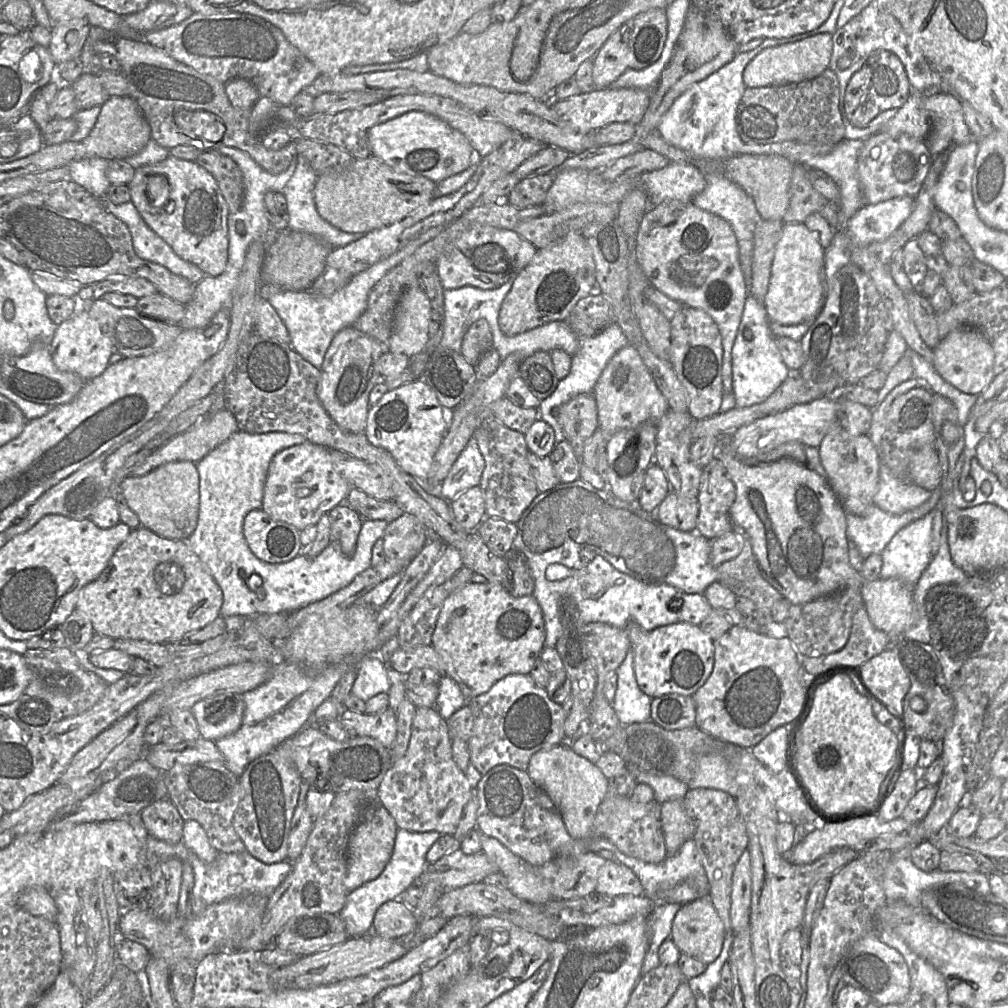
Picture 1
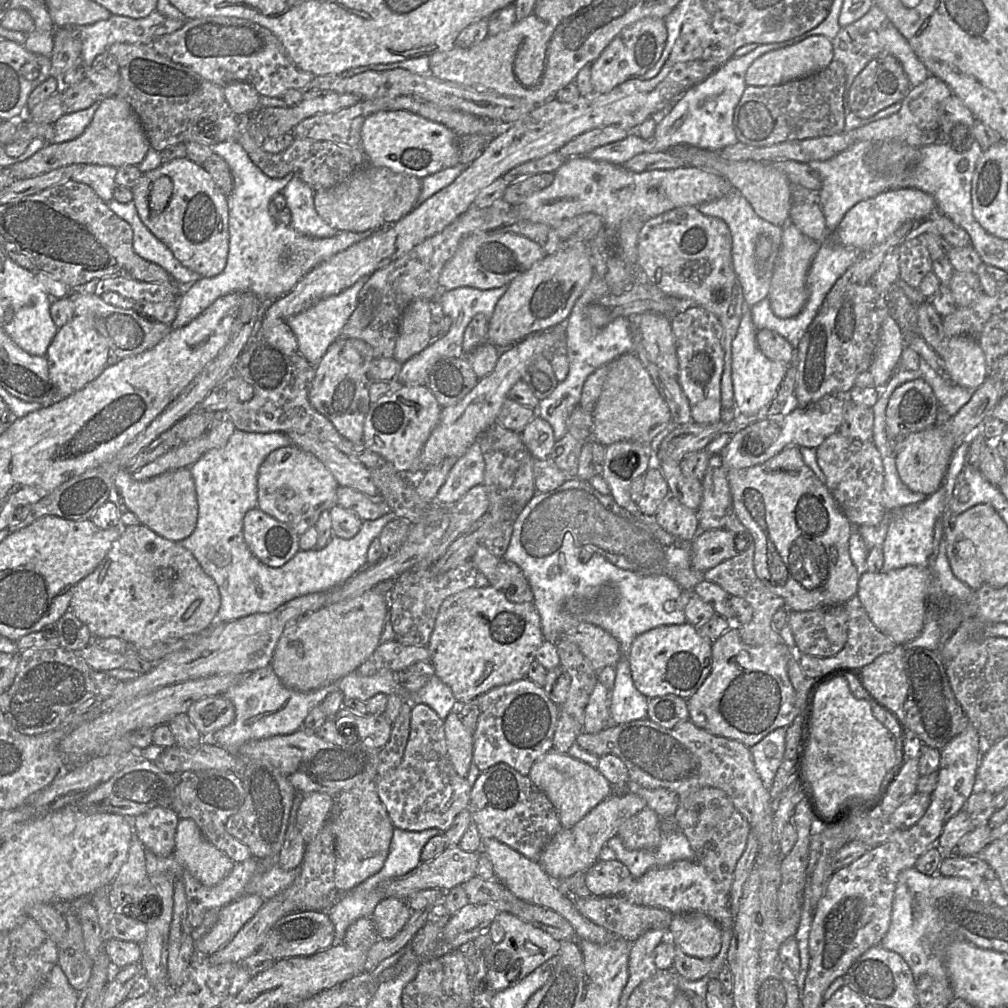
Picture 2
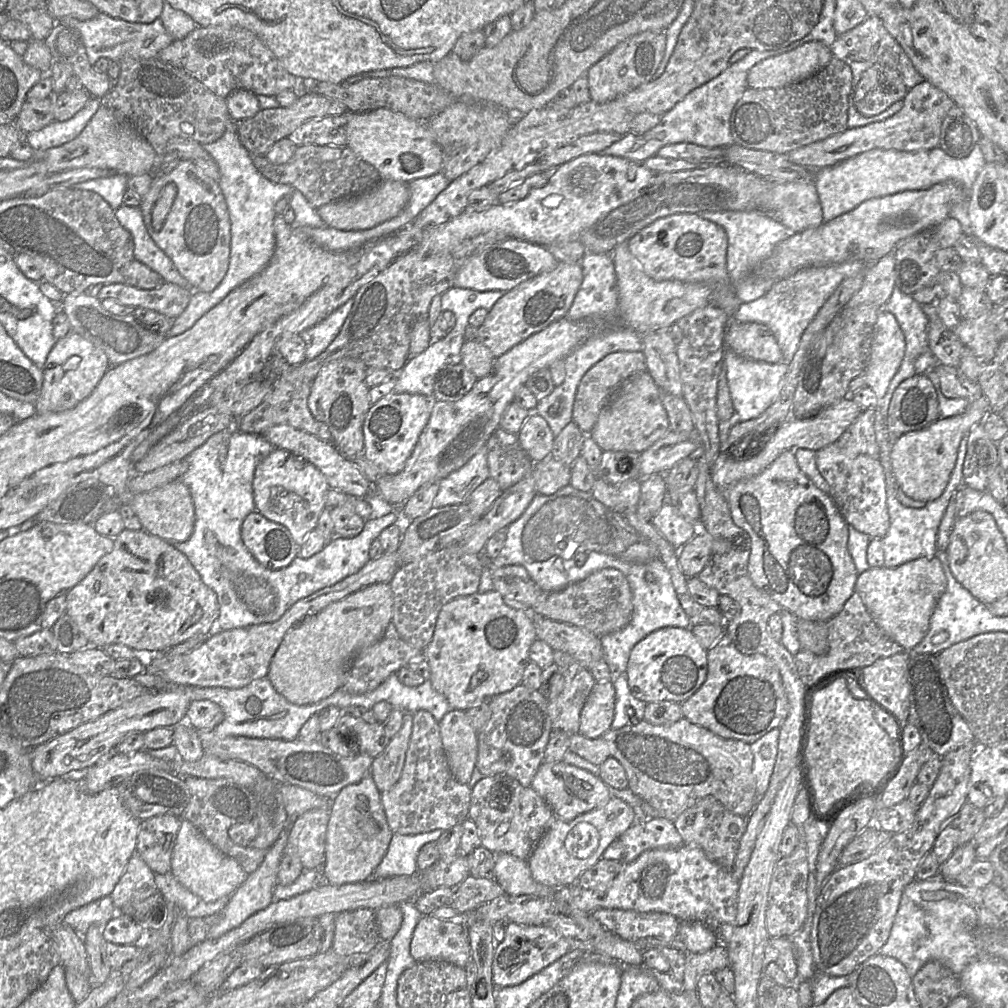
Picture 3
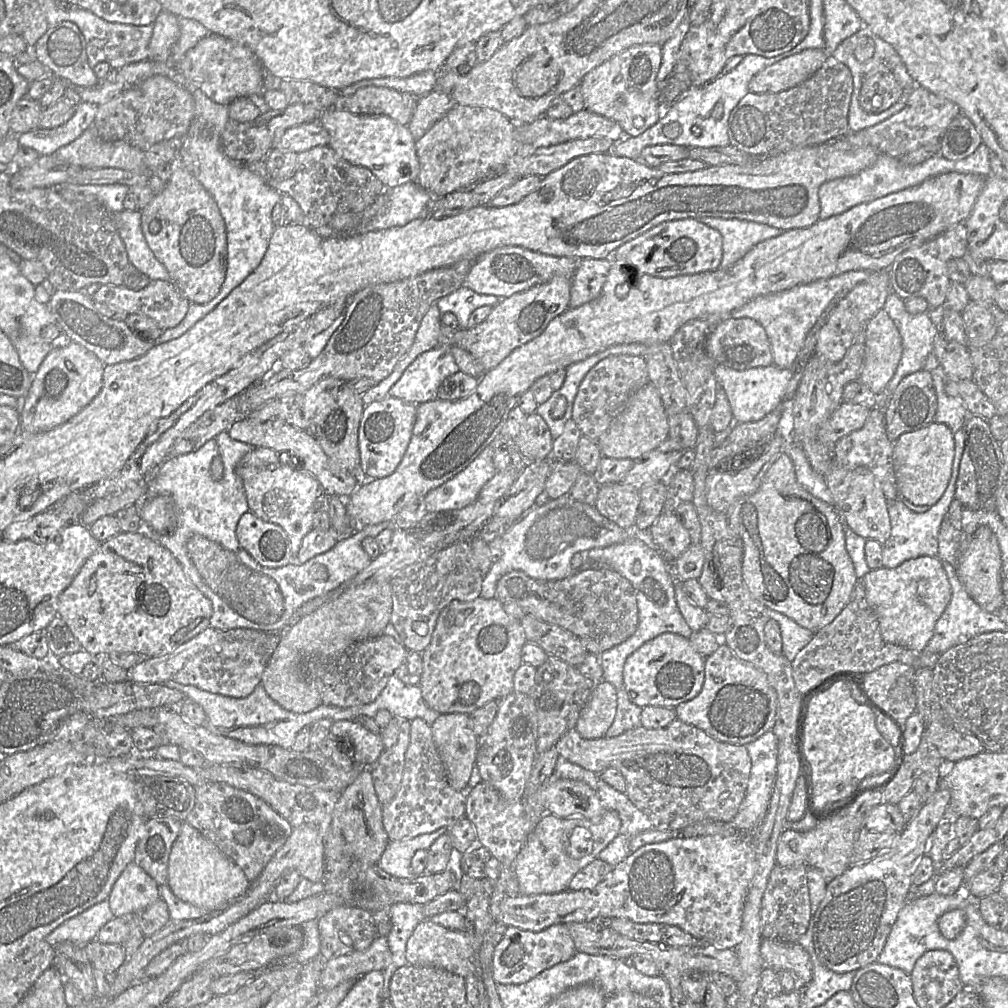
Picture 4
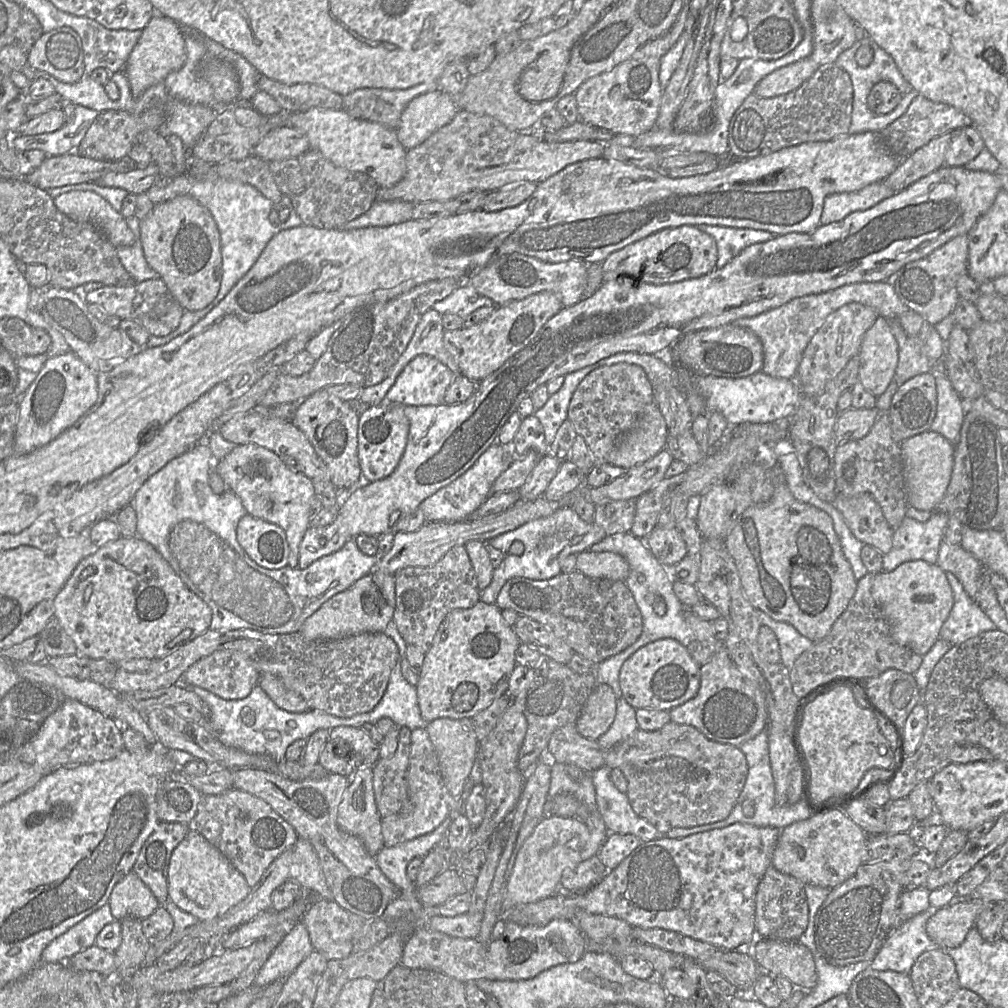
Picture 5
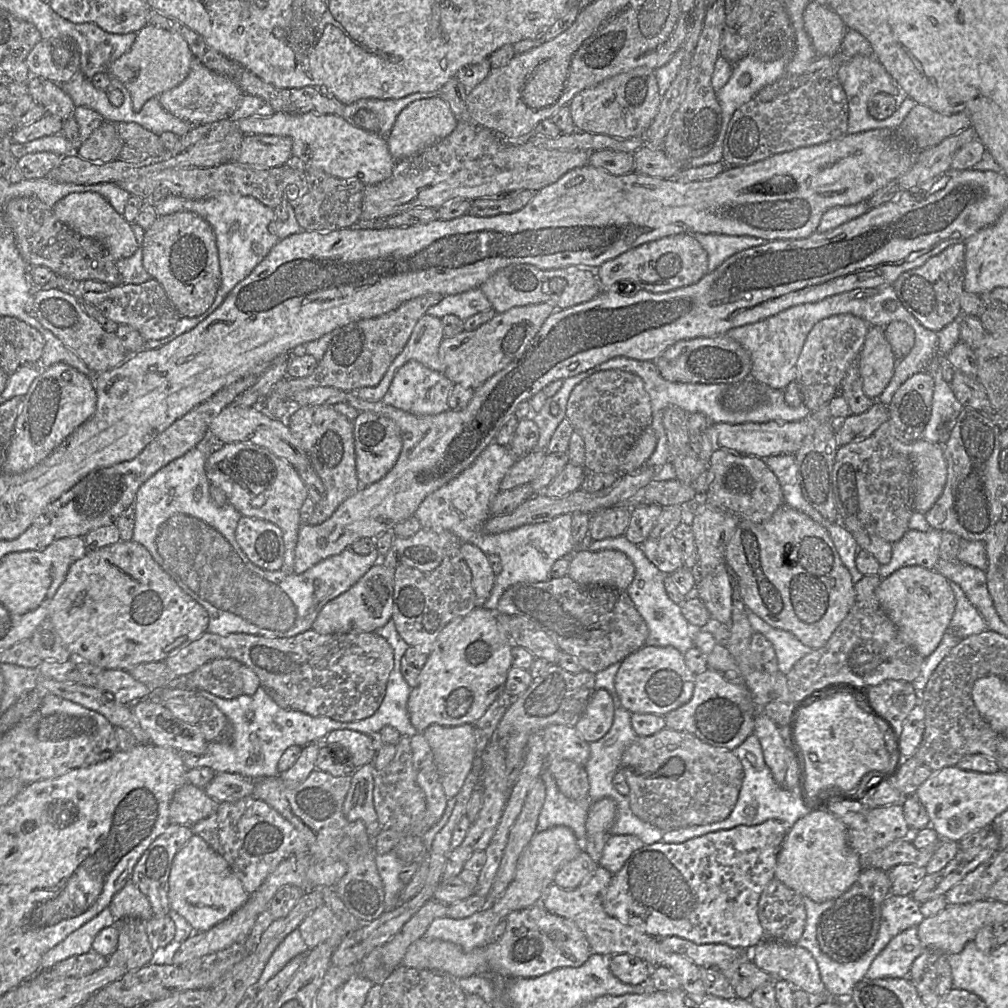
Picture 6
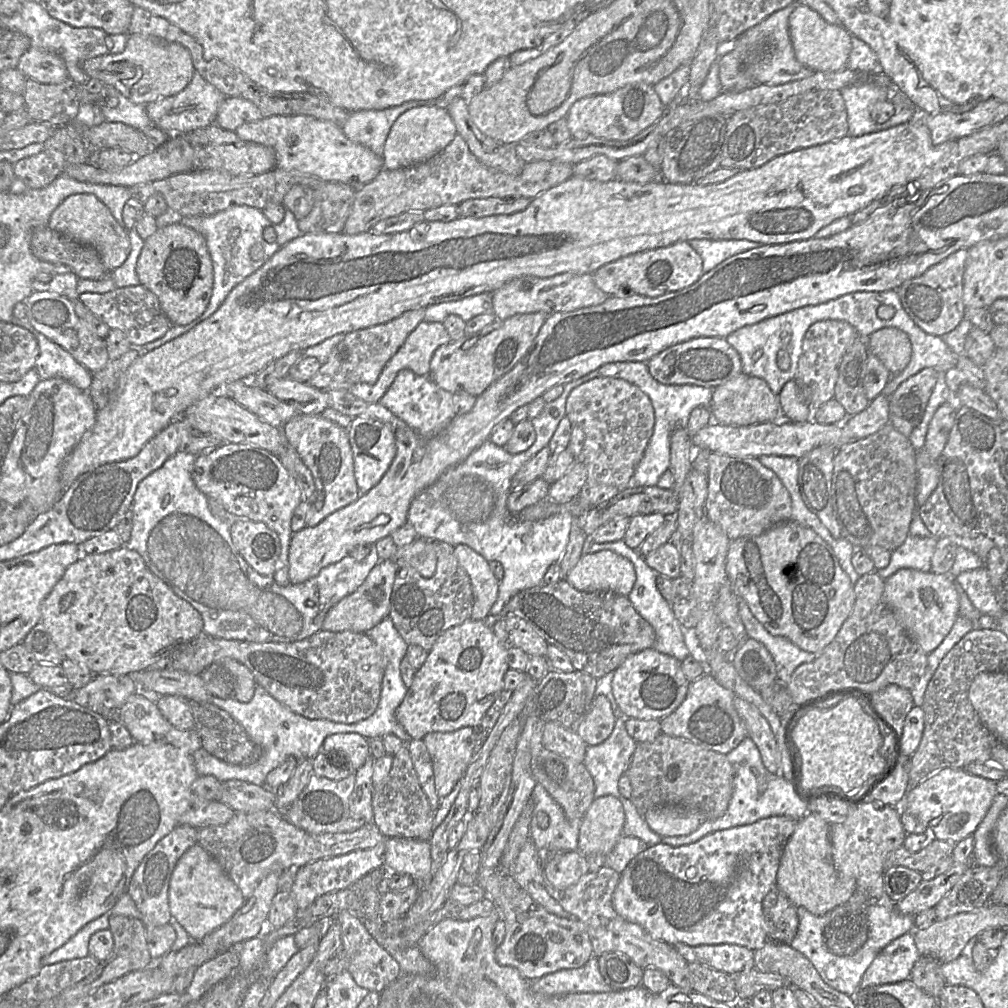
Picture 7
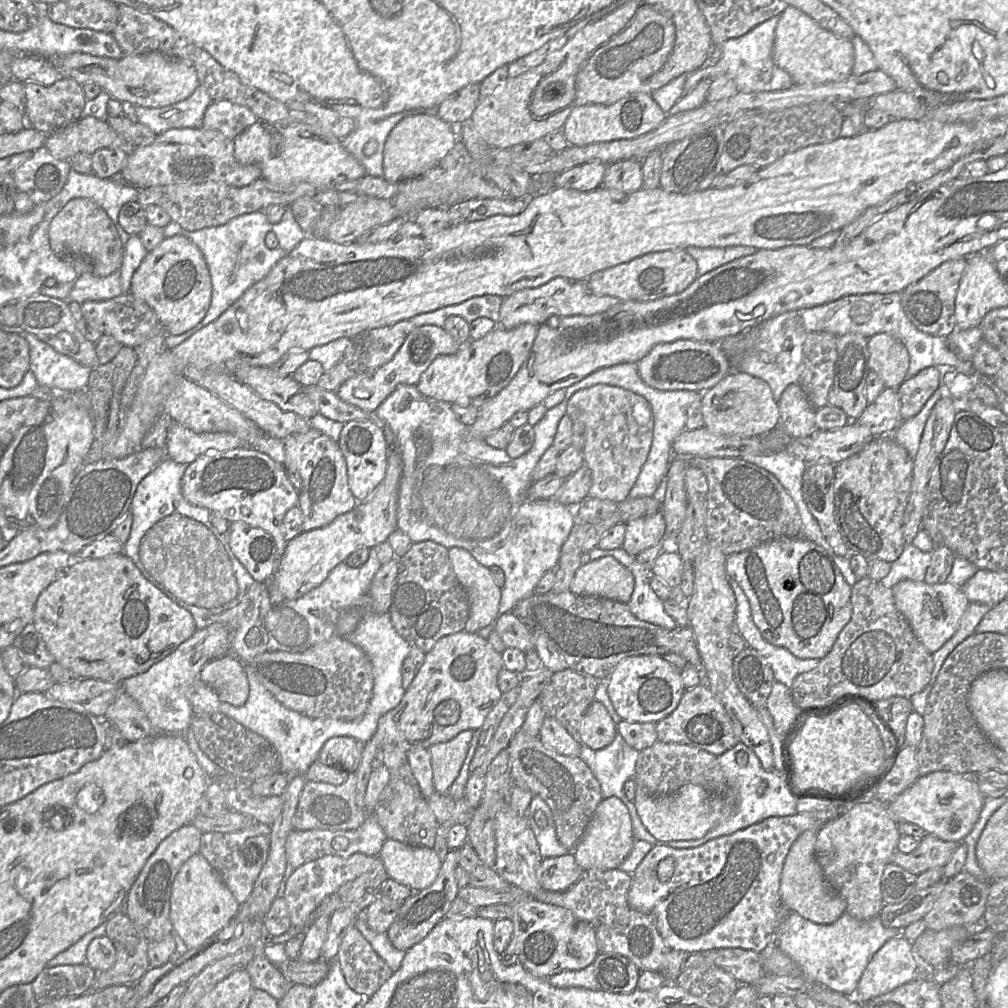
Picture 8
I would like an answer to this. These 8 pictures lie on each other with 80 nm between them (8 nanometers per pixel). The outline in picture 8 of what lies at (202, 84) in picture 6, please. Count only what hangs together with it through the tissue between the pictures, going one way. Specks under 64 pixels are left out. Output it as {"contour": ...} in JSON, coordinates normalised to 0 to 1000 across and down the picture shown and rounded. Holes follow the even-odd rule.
{"contour":[[[197,83],[190,94],[174,103],[157,107],[134,105],[134,120],[155,134],[168,128],[196,126],[210,100],[204,88]]]}

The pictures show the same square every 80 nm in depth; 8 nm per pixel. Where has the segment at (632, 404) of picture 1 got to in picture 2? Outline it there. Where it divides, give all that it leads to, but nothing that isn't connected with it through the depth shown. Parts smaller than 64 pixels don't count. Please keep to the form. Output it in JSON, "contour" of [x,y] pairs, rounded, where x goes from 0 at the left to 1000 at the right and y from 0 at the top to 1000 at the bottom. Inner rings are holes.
{"contour":[[[620,350],[603,361],[604,367],[588,408],[587,437],[598,442],[613,438],[651,439],[664,426],[665,407],[632,353]]]}

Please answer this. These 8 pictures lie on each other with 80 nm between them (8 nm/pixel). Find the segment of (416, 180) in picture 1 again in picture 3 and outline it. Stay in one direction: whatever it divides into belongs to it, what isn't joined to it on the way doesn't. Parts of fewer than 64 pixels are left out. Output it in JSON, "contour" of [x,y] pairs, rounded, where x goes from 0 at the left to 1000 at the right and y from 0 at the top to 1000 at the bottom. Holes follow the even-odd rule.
{"contour":[[[378,179],[369,188],[353,195],[341,196],[321,202],[313,207],[321,223],[333,228],[356,229],[372,225],[394,214],[407,195],[405,182]]]}

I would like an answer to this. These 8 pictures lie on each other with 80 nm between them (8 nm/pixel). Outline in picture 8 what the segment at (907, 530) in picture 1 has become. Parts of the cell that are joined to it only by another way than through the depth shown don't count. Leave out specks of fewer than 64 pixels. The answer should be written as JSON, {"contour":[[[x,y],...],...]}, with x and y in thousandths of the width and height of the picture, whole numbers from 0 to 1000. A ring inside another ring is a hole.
{"contour":[[[905,539],[898,540],[894,551],[884,559],[882,568],[873,577],[884,584],[895,575],[916,576],[924,555],[925,548],[916,548]]]}

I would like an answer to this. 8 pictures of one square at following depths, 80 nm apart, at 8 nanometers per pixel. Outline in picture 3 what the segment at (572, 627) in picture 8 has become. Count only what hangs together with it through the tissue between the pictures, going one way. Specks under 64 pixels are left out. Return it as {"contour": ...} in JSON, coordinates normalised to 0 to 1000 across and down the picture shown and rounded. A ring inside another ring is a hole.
{"contour":[[[517,561],[492,563],[487,566],[487,572],[492,587],[498,592],[522,598],[527,609],[580,623],[594,633],[618,624],[627,613],[627,586],[624,577],[609,563],[592,565],[574,577],[546,587],[537,584]]]}

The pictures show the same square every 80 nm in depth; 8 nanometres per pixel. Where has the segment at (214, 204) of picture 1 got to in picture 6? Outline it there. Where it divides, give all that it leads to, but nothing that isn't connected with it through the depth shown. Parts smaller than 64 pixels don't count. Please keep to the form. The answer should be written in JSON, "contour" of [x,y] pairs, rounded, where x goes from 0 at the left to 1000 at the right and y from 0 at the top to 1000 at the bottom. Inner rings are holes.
{"contour":[[[189,210],[156,214],[153,221],[143,228],[141,263],[150,276],[161,284],[180,314],[195,314],[210,303],[218,283],[216,251],[211,228],[198,214]]]}

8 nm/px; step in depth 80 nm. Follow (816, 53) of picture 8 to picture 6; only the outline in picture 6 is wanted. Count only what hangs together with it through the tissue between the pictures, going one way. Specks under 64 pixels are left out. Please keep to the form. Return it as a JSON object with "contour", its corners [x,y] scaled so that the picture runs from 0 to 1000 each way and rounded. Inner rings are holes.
{"contour":[[[804,1],[797,13],[798,28],[813,55],[827,56],[834,51],[841,28],[821,6]]]}

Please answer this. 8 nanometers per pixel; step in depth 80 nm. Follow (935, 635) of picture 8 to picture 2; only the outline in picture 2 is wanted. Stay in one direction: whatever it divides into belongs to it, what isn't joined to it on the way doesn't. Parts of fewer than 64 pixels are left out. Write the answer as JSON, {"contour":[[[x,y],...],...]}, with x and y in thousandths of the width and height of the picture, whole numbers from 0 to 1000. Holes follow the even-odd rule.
{"contour":[[[902,561],[881,567],[858,566],[852,572],[850,590],[865,618],[889,639],[898,639],[915,626],[924,574],[922,563]]]}

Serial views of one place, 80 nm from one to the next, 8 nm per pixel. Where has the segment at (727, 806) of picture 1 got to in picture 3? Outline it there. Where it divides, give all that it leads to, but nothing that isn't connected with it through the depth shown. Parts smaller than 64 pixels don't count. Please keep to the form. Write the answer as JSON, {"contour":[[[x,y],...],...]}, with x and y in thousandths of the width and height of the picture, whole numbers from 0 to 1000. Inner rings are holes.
{"contour":[[[700,790],[676,807],[668,816],[679,837],[693,840],[703,853],[726,865],[734,833],[741,820],[741,811],[724,806],[709,791]]]}

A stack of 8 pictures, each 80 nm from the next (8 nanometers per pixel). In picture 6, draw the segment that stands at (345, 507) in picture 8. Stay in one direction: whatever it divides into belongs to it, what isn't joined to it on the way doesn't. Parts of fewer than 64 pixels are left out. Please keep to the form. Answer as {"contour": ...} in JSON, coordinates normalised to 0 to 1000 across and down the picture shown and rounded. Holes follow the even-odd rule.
{"contour":[[[328,402],[297,404],[283,417],[290,431],[299,438],[310,464],[322,484],[320,495],[313,500],[304,519],[313,522],[323,517],[340,497],[356,486],[352,464],[350,418],[332,408]]]}

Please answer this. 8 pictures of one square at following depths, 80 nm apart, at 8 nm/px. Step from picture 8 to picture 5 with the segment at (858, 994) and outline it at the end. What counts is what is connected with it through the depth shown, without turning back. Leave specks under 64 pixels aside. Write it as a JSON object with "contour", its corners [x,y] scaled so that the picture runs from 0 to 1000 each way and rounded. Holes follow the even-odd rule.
{"contour":[[[921,901],[887,920],[877,933],[863,960],[902,967],[906,956],[916,944],[932,940],[919,925],[920,914],[930,903]]]}

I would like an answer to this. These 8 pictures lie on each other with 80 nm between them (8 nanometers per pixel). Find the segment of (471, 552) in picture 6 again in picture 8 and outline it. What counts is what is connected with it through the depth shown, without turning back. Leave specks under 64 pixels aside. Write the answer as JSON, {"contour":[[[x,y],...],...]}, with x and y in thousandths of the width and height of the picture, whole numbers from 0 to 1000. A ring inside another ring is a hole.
{"contour":[[[448,543],[444,550],[451,571],[466,596],[460,626],[473,628],[494,613],[497,583],[492,580],[486,563],[477,561],[465,547]]]}

